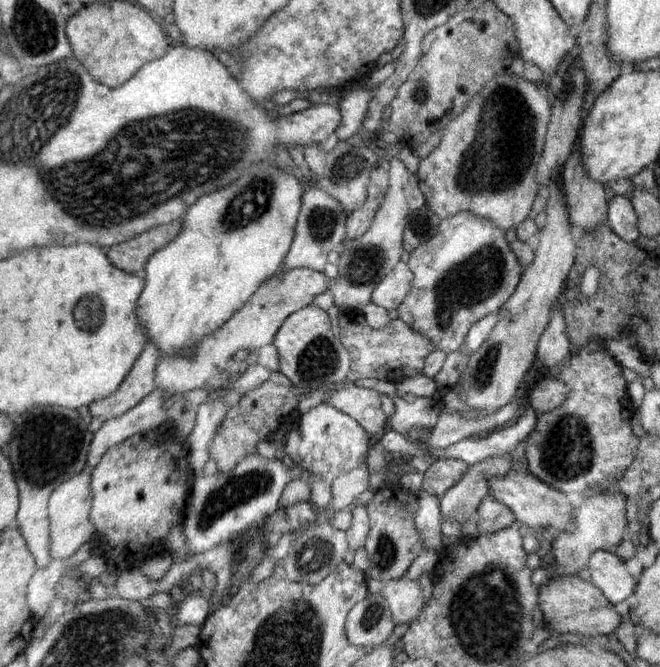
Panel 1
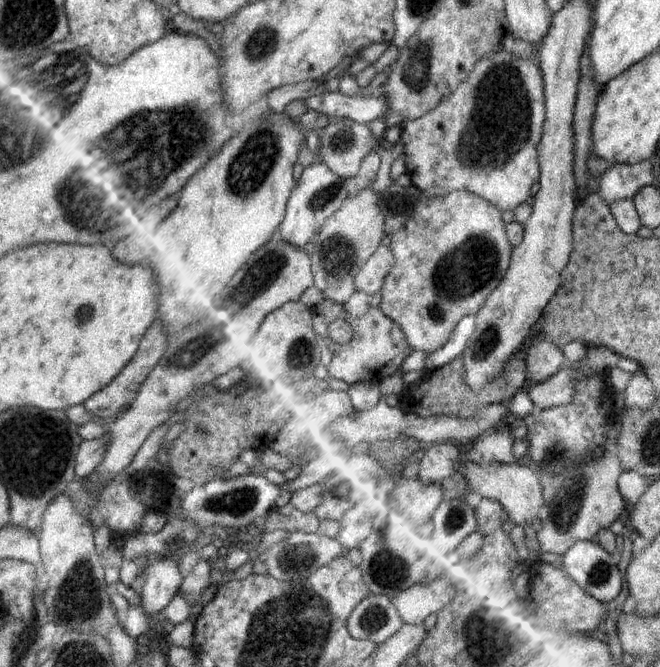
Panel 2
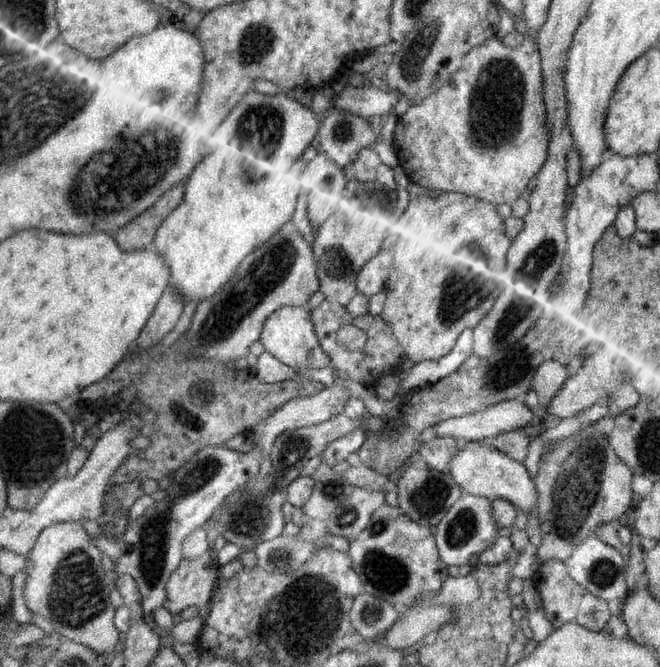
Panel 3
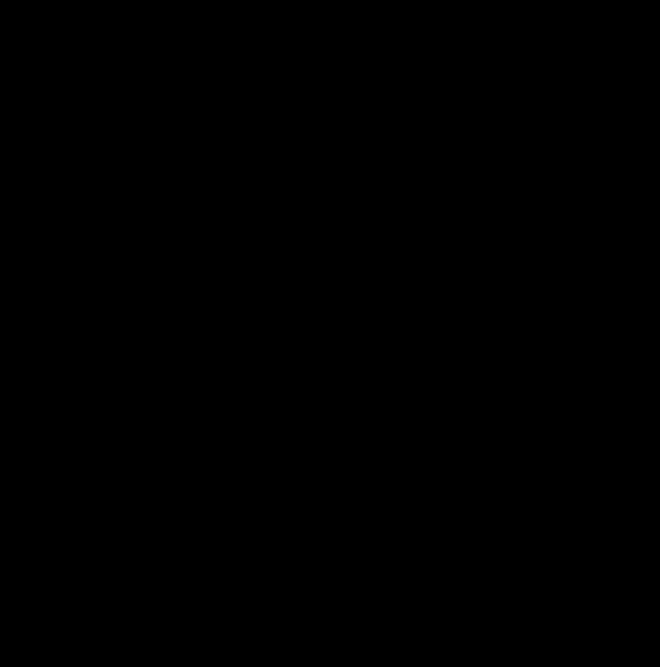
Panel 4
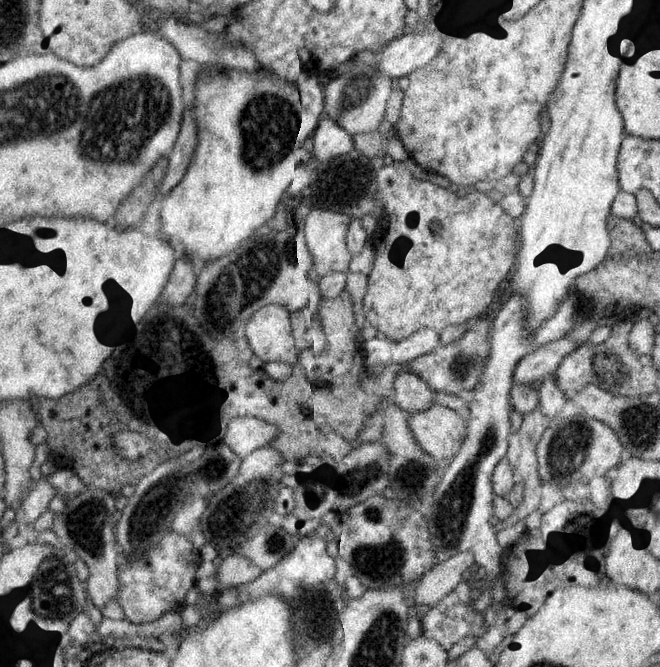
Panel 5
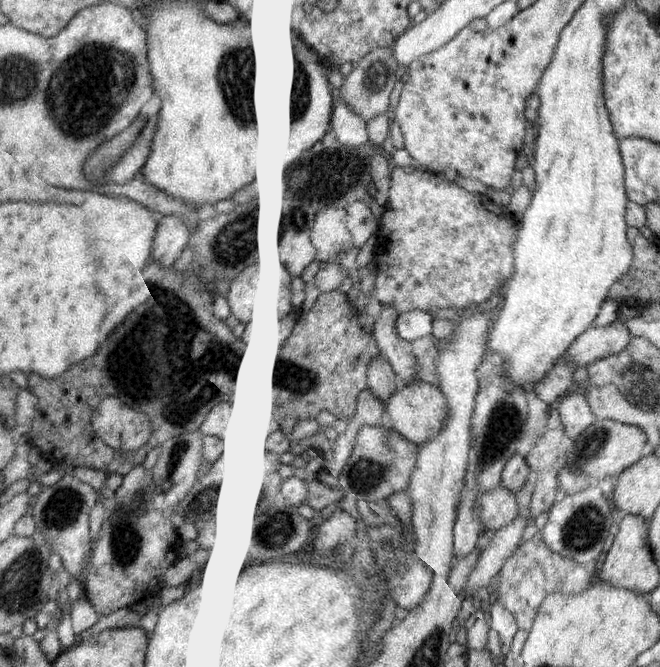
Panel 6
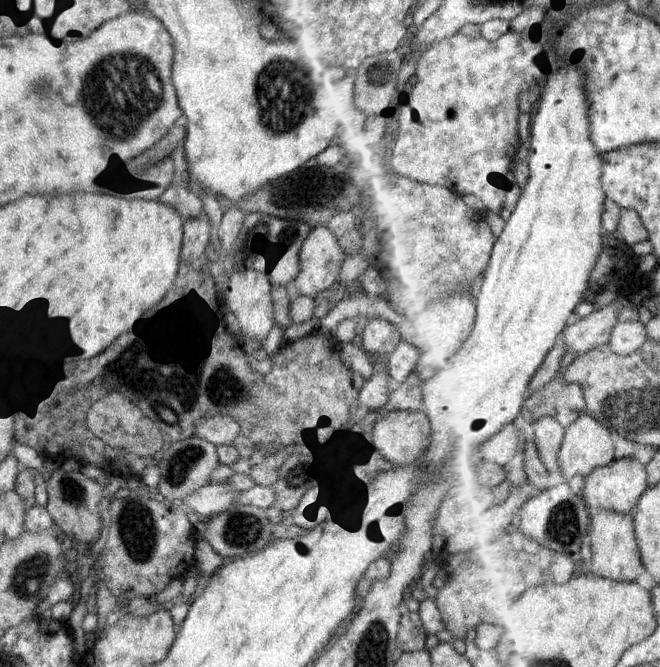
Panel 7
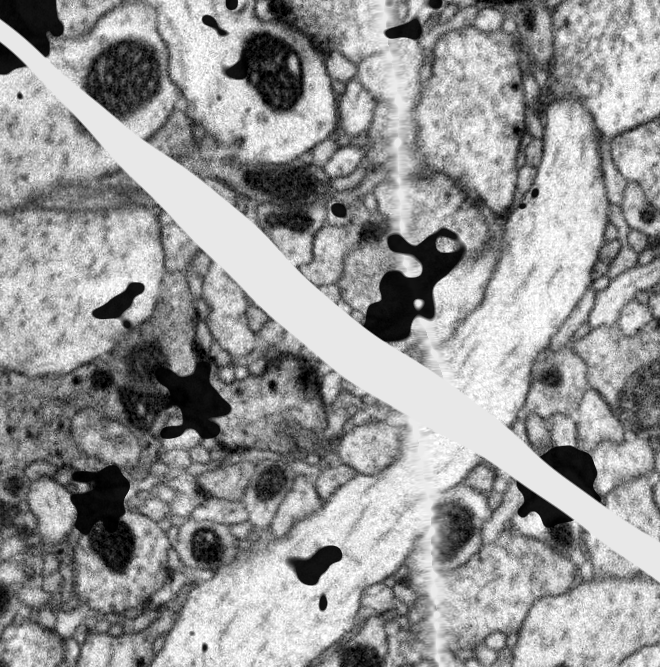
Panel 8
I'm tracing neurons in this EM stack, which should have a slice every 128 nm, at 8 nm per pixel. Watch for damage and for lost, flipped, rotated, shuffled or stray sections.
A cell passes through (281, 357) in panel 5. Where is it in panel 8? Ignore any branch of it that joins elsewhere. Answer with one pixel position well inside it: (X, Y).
(228, 321)

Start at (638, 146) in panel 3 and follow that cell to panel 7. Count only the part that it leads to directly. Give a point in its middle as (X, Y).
(642, 90)

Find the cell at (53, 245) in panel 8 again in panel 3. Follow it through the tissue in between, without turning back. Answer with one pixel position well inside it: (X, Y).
(49, 314)

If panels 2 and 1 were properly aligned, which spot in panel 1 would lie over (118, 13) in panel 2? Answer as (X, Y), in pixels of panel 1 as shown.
(115, 26)

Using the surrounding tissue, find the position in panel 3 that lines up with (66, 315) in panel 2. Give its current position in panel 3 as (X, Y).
(67, 314)

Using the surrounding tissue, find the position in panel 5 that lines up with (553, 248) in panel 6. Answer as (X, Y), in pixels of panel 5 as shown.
(535, 239)

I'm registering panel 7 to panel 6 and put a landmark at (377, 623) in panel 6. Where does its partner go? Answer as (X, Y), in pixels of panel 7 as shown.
(338, 600)

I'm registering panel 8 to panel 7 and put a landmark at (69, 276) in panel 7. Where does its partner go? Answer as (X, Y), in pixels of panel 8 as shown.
(34, 295)

